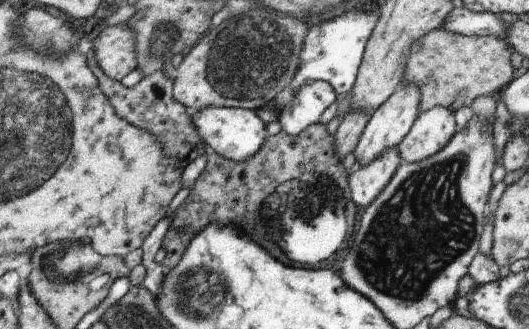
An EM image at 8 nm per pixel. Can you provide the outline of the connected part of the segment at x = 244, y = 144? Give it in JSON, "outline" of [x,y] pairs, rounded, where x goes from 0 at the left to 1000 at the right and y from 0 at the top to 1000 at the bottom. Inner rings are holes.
{"outline":[[[395,325],[395,331],[380,331],[376,343],[369,343],[365,374],[369,374],[380,422],[388,422],[391,447],[399,447],[399,459],[418,465],[422,477],[429,477],[437,489],[478,483],[501,447],[501,429],[509,422],[497,362],[486,350],[486,337],[474,337],[474,331]]]}

